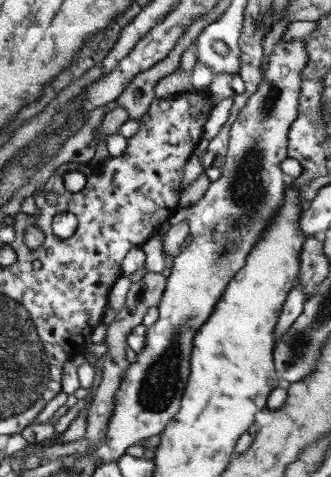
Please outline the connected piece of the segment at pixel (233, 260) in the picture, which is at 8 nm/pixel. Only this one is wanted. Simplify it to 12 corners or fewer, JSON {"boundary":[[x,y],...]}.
{"boundary":[[309,37],[280,40],[221,179],[181,207],[114,460],[180,414],[201,328],[288,200]]}

